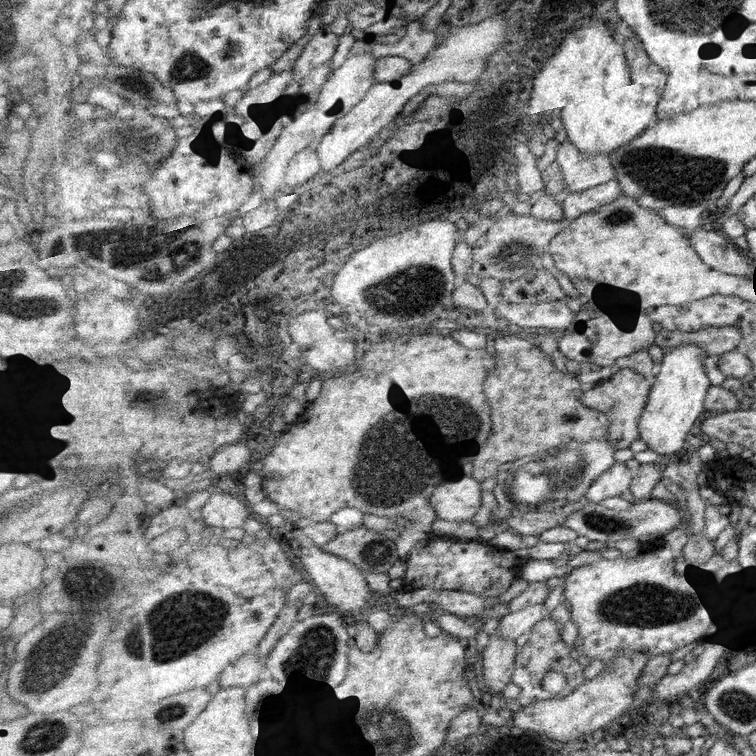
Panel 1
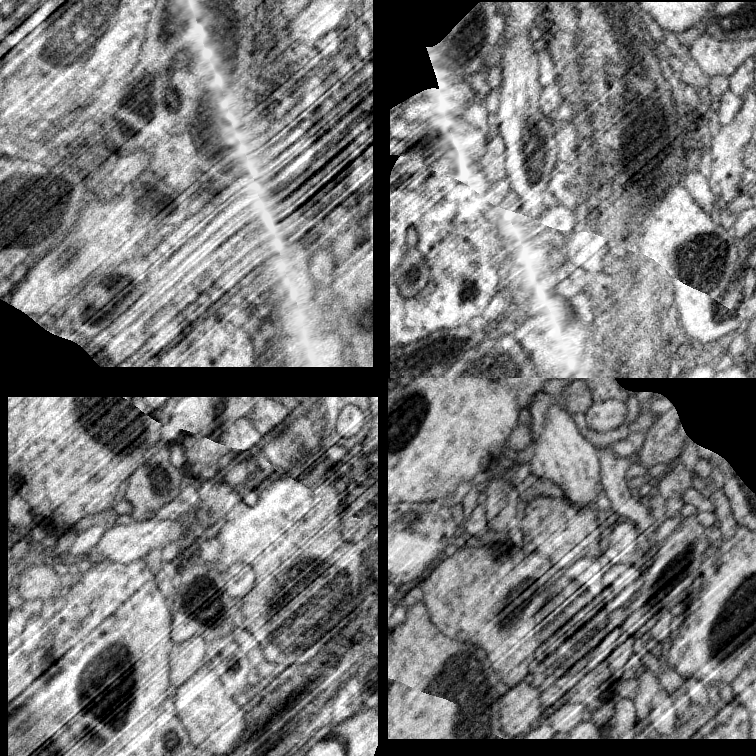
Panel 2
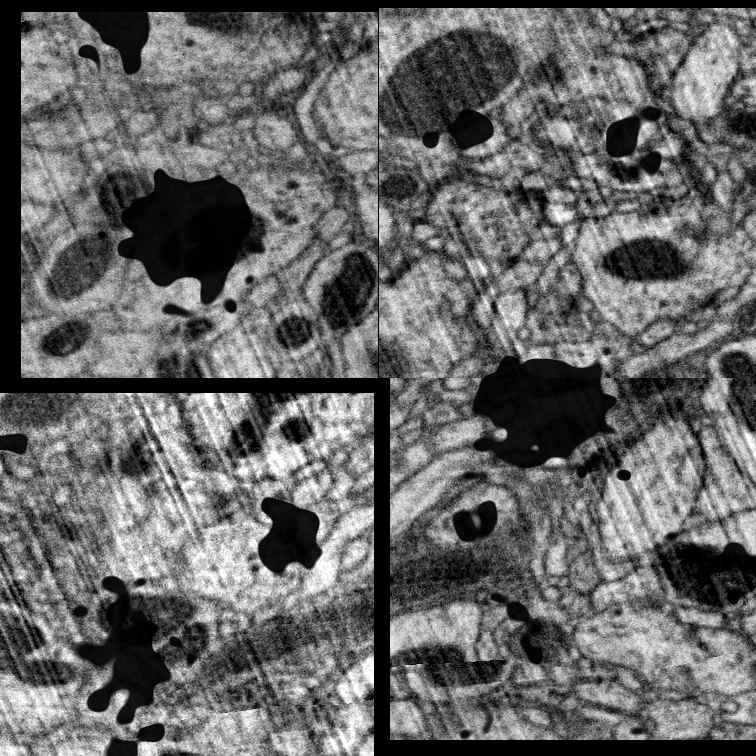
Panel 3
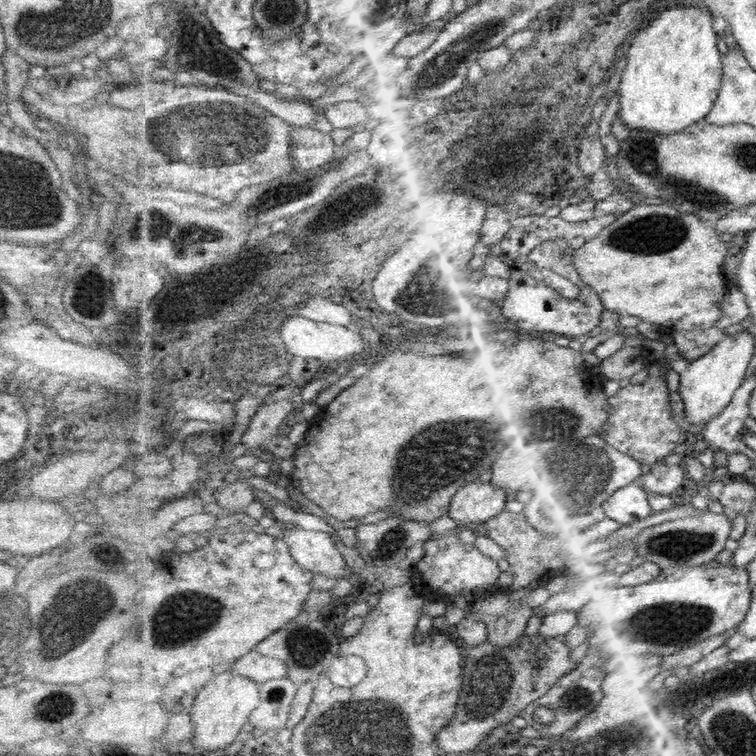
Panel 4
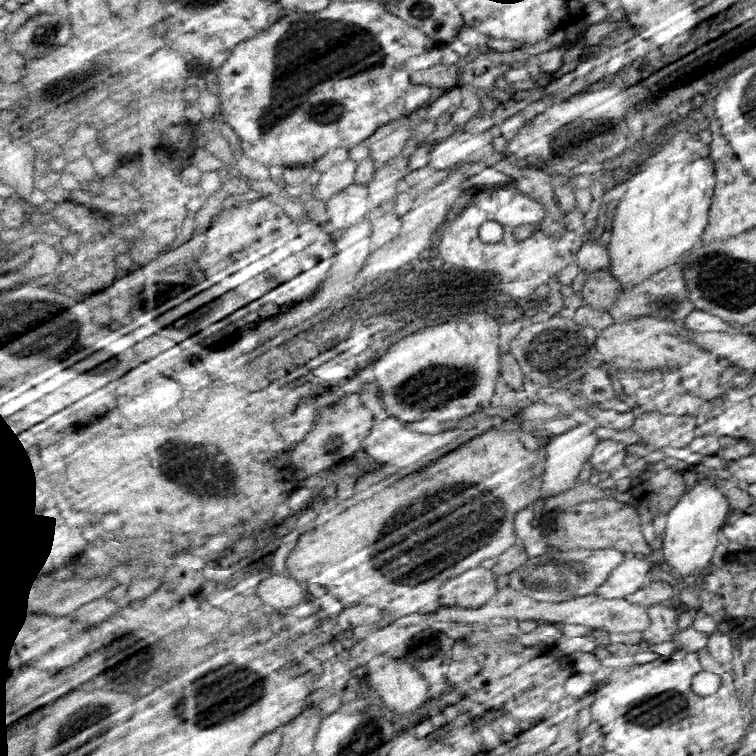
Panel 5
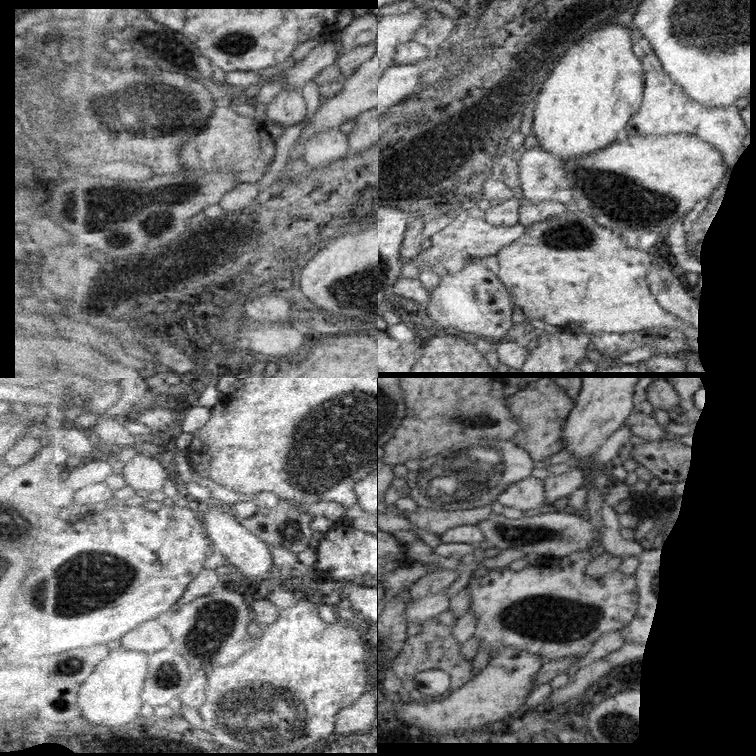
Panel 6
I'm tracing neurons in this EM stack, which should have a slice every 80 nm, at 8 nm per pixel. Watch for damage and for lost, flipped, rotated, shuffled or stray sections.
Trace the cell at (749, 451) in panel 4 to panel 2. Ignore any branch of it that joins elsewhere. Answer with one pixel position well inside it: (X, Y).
(614, 467)

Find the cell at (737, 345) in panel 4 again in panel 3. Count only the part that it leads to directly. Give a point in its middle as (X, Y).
(702, 83)

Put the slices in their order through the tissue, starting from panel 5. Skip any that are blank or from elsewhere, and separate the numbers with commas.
5, 3, 1, 6, 2, 4

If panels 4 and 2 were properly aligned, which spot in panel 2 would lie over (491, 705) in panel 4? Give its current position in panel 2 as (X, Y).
(313, 461)

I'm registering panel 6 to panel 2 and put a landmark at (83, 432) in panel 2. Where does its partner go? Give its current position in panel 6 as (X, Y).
(296, 432)

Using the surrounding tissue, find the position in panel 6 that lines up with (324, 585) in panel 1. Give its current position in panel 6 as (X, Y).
(234, 563)

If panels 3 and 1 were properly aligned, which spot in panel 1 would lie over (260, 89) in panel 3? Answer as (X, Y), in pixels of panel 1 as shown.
(207, 472)

